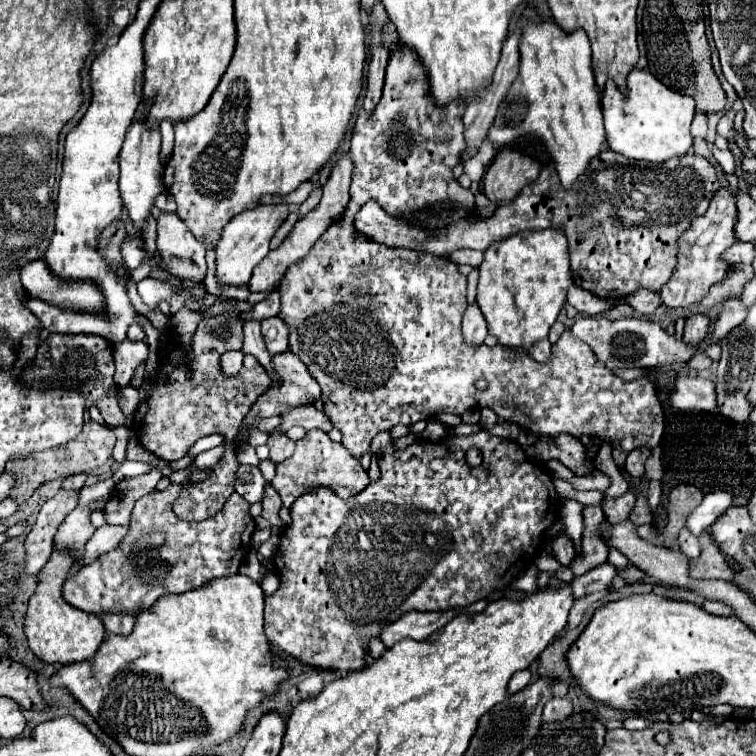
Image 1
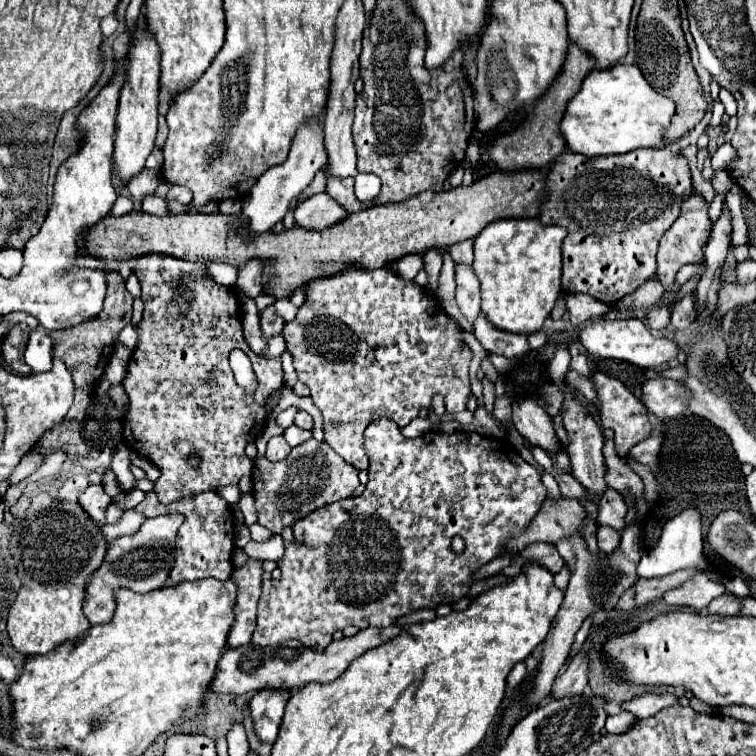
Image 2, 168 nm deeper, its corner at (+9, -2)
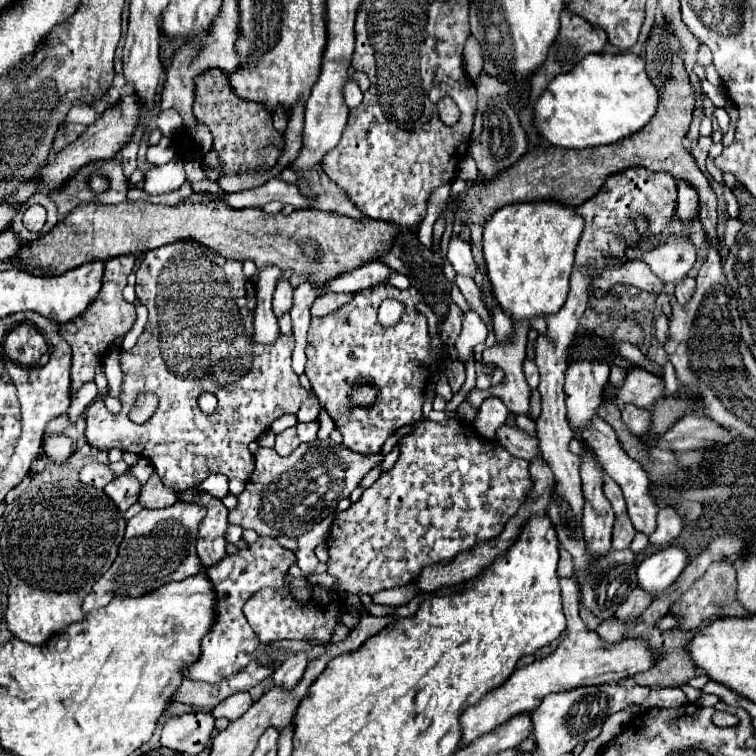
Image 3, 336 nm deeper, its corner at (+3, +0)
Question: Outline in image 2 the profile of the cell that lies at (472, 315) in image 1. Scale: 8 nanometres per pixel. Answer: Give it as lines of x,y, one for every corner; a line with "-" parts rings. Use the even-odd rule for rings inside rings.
455,264
455,282
457,282
457,304
465,318
473,322
481,312
481,294
473,268
469,264

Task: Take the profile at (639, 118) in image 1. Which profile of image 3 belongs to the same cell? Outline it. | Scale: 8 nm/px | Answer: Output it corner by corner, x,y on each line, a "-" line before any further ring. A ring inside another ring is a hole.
631,52
589,54
587,58
583,58
583,62
579,62
579,66
575,66
575,70
555,78
547,88
549,90
545,90
545,94
541,94
541,98
535,104
535,126
549,144
563,148
605,146
629,138
631,134
639,132
643,126
649,124
649,120
657,114
659,106
659,92
645,74
643,58

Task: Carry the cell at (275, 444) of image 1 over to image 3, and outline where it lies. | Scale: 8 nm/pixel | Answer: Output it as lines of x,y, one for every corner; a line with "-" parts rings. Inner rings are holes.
287,428
283,430
281,434
277,434
277,440
275,440
275,452
279,456
289,456
297,446
299,446
299,438
295,434
295,428

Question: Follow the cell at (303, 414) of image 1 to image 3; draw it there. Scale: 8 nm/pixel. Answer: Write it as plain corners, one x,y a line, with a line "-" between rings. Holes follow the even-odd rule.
307,398
307,402
303,402
303,406
297,412
297,420
311,422
311,420
317,420
317,416
319,416
319,404
313,398

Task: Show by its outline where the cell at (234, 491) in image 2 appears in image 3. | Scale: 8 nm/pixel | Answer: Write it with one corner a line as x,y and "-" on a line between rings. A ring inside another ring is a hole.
215,474
215,476
207,478
205,482
201,482
197,488
199,488
199,490
205,490
205,492
217,496
217,498
223,498
223,496
229,494
229,480
227,480
225,476

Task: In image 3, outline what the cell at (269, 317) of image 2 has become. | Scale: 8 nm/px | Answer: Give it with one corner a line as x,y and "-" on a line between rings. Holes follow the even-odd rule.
281,280
273,294
273,312
277,318
281,318
283,314
287,314
291,310
291,296
293,296
293,290
291,290
289,282

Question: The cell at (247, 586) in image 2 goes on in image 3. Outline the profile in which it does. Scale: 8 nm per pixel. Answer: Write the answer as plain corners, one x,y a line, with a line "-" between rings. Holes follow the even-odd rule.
259,536
257,542
253,542
247,550
239,550
233,556
225,556
223,562
215,564
211,572
205,572
211,582
215,582
215,592
219,594
219,622
215,624
215,630
203,638
203,654
199,662
191,670
187,670
185,676
203,680
203,682
219,682
221,678
227,678
247,666
251,660
251,654
259,646
259,640
255,638
255,632
247,624
247,618
243,614
243,604
261,588
273,586
273,588
285,588
283,576
287,574
289,564
295,562
295,554
283,546
277,544
275,538

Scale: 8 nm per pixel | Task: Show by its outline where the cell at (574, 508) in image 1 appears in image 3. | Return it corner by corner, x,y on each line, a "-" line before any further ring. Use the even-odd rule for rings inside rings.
561,578
559,580
561,586
561,598
563,598
563,612
567,618
567,628
565,628
565,638
561,640
561,644
555,648
555,652
543,660
535,660
533,664
519,668
511,674
511,678
491,690
491,694
487,694
487,698
483,698
483,702
479,702
479,706
467,708
463,718
461,718
461,726
463,726
463,744
471,742
471,738
479,738
487,732
491,732
493,728
505,724
507,720
531,712
535,710
535,706
539,706
539,702
547,696
547,694
555,694
555,692
569,692
575,688
583,688
583,686
597,686
597,684
613,684
619,682
627,676
633,676
637,672
645,672
647,668
653,666
655,656
651,654
649,646
643,640
625,640
621,644
611,644
605,646
599,636
591,630
585,628
583,620
579,618
579,586
573,578

